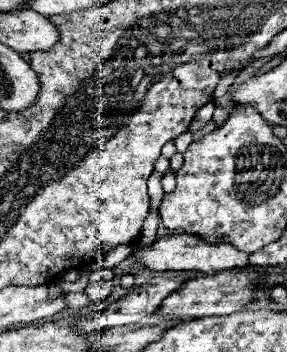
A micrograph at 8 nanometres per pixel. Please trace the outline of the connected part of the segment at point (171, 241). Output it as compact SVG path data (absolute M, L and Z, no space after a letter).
M169 234L159 240L155 240L147 248L139 248L133 252L135 262L143 264L149 270L155 272L203 272L203 274L215 274L221 270L235 270L235 268L247 268L247 254L239 252L237 248L231 248L225 240L217 244L209 244L207 240L193 236L193 234Z

